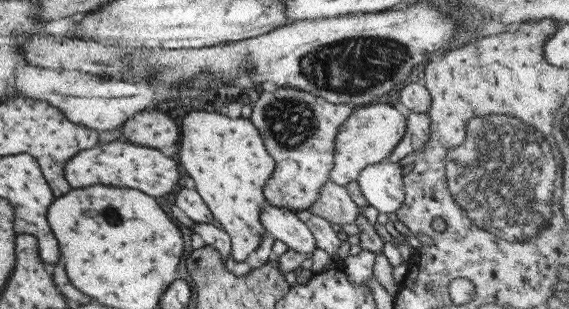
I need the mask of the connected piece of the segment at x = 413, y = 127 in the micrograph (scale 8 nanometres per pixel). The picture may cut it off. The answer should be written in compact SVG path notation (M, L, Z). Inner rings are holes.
M411 112L407 116L406 133L388 156L390 162L400 163L412 152L422 151L430 135L430 122L427 113Z

